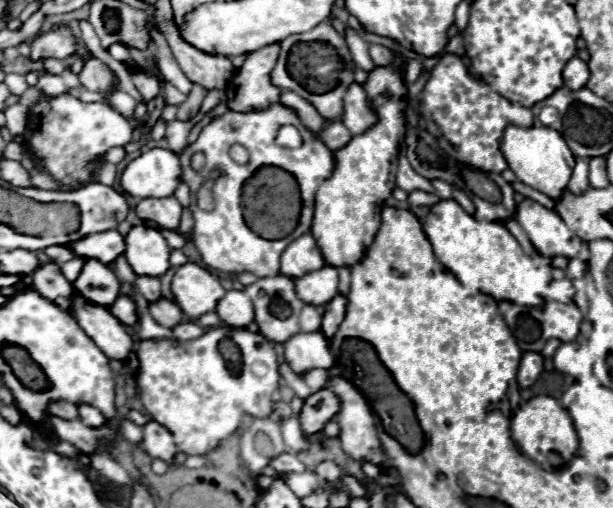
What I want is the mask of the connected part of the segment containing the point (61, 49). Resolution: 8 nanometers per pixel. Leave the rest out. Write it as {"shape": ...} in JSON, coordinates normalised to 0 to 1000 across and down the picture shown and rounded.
{"shape":[[[98,51],[52,83],[49,114],[95,114],[104,118],[127,98],[127,87],[111,51]]]}

